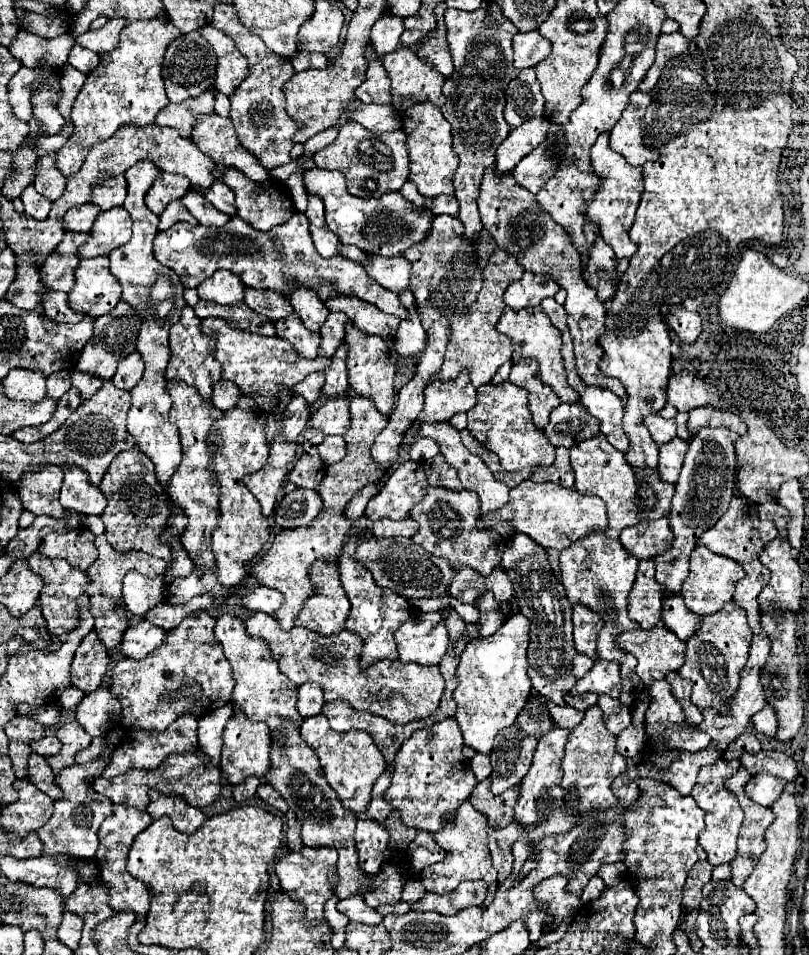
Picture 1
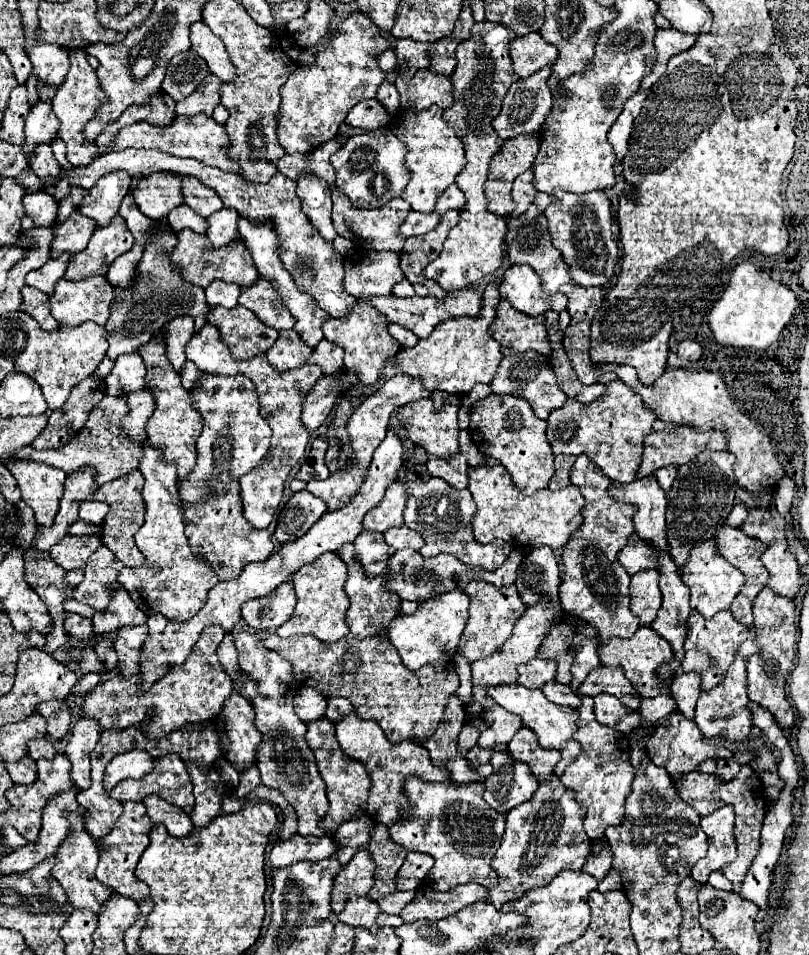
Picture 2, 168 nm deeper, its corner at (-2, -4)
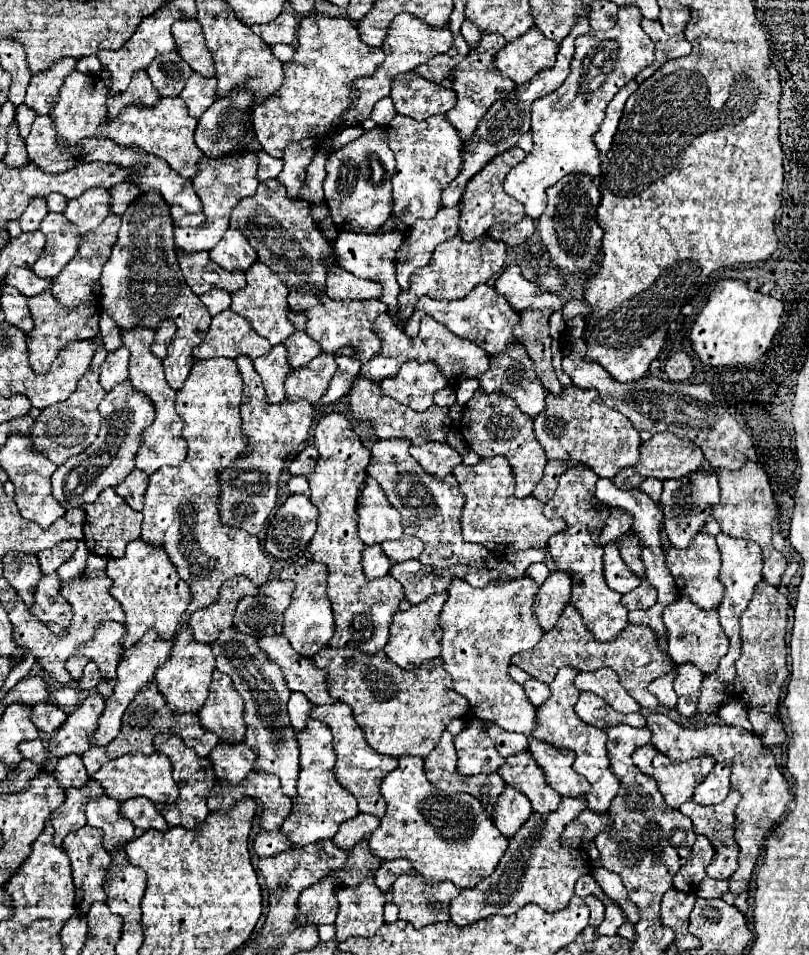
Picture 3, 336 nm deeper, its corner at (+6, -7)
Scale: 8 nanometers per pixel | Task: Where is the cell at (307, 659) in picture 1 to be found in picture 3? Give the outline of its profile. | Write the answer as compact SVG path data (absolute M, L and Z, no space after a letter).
M324 648L310 658L318 668L328 672L326 684L334 700L352 706L354 720L364 730L366 742L388 756L422 756L426 758L450 720L460 718L468 710L468 700L460 698L452 686L452 678L438 658L424 662L416 670L400 670L384 650L364 654L354 648Z

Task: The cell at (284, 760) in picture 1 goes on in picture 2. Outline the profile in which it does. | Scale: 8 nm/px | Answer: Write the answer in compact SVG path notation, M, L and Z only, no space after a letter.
M234 629L232 639L238 651L240 669L258 685L258 695L252 703L256 711L256 727L262 733L262 741L256 753L256 765L260 769L262 783L266 787L274 787L284 793L284 797L298 815L300 835L314 835L314 837L324 835L324 831L318 827L318 821L322 819L324 811L316 807L328 807L326 785L316 769L312 749L304 739L306 723L292 709L292 697L296 693L296 683L294 683L296 679L292 679L292 665L276 651L266 649L258 633Z

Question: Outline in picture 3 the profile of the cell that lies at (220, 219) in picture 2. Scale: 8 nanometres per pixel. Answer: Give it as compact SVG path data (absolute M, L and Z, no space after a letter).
M228 228L222 240L208 252L210 260L224 270L246 270L256 262L256 250L248 244L240 230Z

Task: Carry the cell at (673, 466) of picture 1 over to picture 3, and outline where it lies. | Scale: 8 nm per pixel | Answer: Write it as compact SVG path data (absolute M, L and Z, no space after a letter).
M646 478L646 480L640 484L640 488L642 488L650 498L654 498L654 502L660 500L660 494L662 494L662 482L660 482L658 478Z

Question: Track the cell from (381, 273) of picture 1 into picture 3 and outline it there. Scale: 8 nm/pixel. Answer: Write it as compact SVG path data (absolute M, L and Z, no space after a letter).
M332 266L326 280L326 294L332 300L370 300L380 298L382 284L378 280L364 280L344 268Z

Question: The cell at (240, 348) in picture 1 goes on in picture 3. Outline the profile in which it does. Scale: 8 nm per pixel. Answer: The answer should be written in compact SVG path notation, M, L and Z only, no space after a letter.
M236 358L238 370L244 380L244 394L242 394L242 422L244 422L244 434L250 438L248 450L240 456L240 462L236 466L224 470L220 476L222 494L220 494L220 516L222 522L246 530L248 534L258 534L270 516L272 508L278 500L278 482L282 470L296 458L300 452L300 446L310 436L310 426L314 420L312 406L308 400L282 400L280 404L266 402L266 390L258 376L258 372L252 366L250 358Z

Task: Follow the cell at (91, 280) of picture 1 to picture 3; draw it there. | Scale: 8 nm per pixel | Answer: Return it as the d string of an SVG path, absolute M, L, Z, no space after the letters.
M42 292L38 296L28 298L28 308L34 320L34 330L28 334L28 350L30 350L30 366L34 370L38 370L38 374L44 374L50 370L58 350L72 342L72 340L80 340L80 338L94 338L96 334L100 334L98 328L98 320L100 320L100 306L92 300L84 300L80 304L76 304L74 308L66 308L62 306L54 294Z

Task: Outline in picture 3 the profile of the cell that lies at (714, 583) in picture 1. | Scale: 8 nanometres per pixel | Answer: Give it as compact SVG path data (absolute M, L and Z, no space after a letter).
M702 530L702 534L696 536L688 548L684 550L666 548L666 566L674 576L680 596L688 596L702 610L714 610L720 606L724 598L724 586L718 578L720 576L720 554L718 554L714 536Z

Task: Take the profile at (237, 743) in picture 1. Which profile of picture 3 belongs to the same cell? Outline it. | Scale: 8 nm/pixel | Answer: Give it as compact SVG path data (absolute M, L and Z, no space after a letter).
M214 670L208 702L198 712L202 726L214 732L222 742L240 744L244 740L244 700L234 690L230 676Z

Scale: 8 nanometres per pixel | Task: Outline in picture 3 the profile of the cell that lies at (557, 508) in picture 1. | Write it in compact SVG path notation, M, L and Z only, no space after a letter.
M504 456L484 458L476 466L464 466L458 464L454 468L454 478L460 484L460 492L466 498L464 510L462 510L462 538L466 542L478 542L486 546L490 552L518 552L518 550L546 550L550 536L566 530L566 520L556 518L550 520L544 516L544 502L526 496L518 500L510 494L514 490L514 478L512 470L508 466L508 460Z

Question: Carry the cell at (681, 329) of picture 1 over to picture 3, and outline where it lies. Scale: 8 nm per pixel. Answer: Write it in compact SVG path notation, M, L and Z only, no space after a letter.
M676 352L674 356L670 356L666 360L666 366L664 366L664 372L668 376L668 380L672 382L682 382L686 380L694 370L694 364L692 364L692 358L684 352Z

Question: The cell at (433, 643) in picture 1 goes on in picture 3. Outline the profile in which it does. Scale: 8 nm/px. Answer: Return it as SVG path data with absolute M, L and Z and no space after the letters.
M440 592L440 594L432 594L428 596L426 600L422 600L420 604L414 604L410 606L406 612L396 612L394 614L394 620L390 624L390 638L388 638L388 644L384 646L384 652L388 654L388 658L404 668L404 670L416 670L420 668L420 664L424 660L430 660L430 658L440 658L440 640L442 640L442 628L440 628L440 612L442 612L442 606L444 602L448 600L448 594L446 592Z

